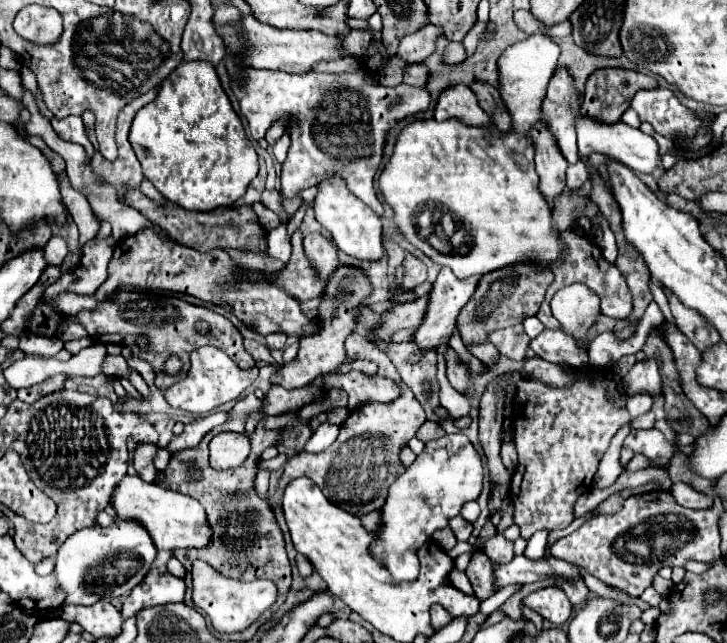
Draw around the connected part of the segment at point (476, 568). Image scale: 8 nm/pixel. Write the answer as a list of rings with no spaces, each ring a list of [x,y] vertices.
[[[478,550],[472,556],[472,560],[468,564],[468,578],[470,578],[470,584],[472,584],[478,600],[486,600],[488,596],[492,596],[496,592],[494,580],[492,580],[492,560],[482,550]]]

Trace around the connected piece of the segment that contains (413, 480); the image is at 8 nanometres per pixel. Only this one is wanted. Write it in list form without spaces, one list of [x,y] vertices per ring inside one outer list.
[[[446,434],[426,444],[424,452],[390,488],[388,500],[382,508],[384,526],[378,530],[378,540],[372,542],[372,552],[384,562],[394,580],[418,578],[418,546],[428,542],[434,530],[448,526],[448,520],[460,514],[460,508],[466,502],[476,500],[482,492],[482,484],[482,454],[464,434]]]

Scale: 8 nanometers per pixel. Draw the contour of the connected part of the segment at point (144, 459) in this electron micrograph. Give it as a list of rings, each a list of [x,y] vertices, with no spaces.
[[[150,444],[136,446],[134,450],[134,468],[144,482],[154,482],[156,478],[154,456],[156,456],[156,446],[150,446]]]

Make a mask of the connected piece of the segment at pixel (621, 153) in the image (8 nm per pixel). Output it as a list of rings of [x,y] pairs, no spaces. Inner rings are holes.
[[[576,114],[574,128],[576,128],[576,134],[578,134],[578,152],[580,152],[580,156],[600,152],[604,156],[612,156],[612,158],[624,162],[626,166],[630,166],[630,168],[634,168],[642,174],[650,174],[658,166],[658,144],[656,144],[656,140],[652,136],[644,134],[638,128],[630,128],[624,122],[604,124],[600,120],[594,120],[594,118],[582,116],[582,114]]]

